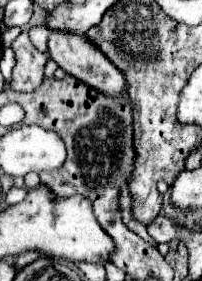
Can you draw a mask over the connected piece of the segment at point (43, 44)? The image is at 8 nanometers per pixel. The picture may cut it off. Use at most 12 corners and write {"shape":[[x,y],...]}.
{"shape":[[45,26],[29,30],[35,48],[47,54],[49,30]]}

